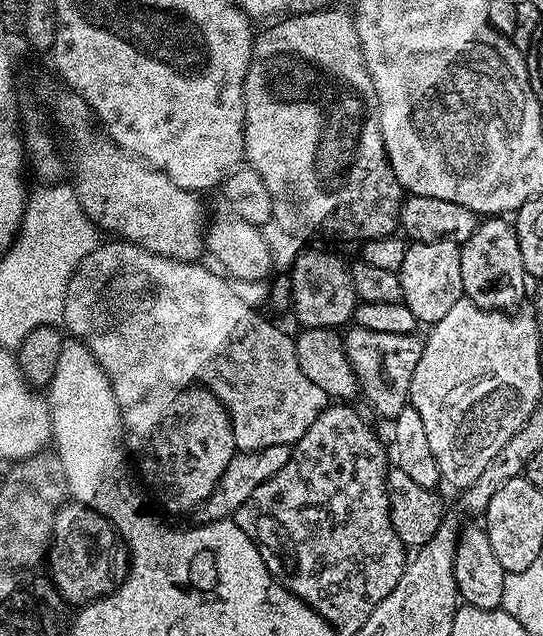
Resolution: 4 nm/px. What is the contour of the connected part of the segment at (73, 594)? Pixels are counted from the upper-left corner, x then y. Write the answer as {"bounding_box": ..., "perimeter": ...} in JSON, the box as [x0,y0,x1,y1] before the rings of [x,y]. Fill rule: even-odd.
{"bounding_box":[47,503,129,607],"perimeter":[[[66,503],[53,520],[53,540],[47,554],[47,572],[53,586],[70,606],[80,607],[118,589],[129,573],[129,550],[113,524],[102,513]]]}

